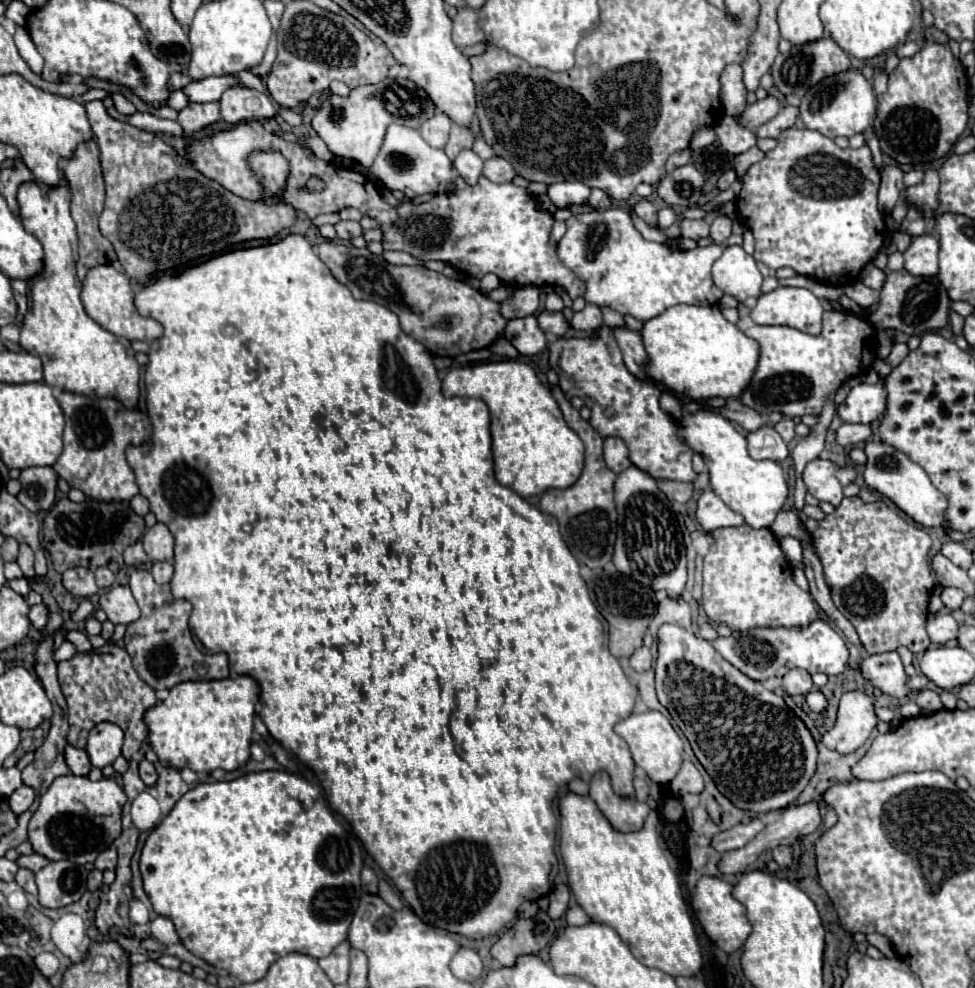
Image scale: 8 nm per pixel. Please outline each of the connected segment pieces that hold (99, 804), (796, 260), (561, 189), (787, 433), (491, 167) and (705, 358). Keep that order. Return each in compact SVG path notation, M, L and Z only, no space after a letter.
M59 776L39 800L39 808L29 822L29 842L47 860L95 862L99 852L107 850L121 836L121 810L125 802L127 796L113 778L91 782L87 776Z
M789 128L779 136L779 144L743 176L737 210L739 220L755 236L755 260L773 270L789 266L797 274L817 278L831 286L847 286L857 282L861 268L877 256L885 238L885 220L877 210L877 190L879 172L873 168L869 146L843 150L821 132Z
M561 182L549 186L549 198L557 208L567 208L571 204L585 204L591 188L581 182Z
M783 416L783 418L775 424L775 430L781 434L781 438L783 438L785 442L791 442L791 440L795 438L795 422L793 422L791 418L787 418L787 416Z
M495 156L495 158L491 158L491 160L485 162L483 176L487 176L491 182L503 184L503 182L511 182L517 176L517 172L513 170L513 164L511 162L507 162L505 158Z
M671 306L645 322L641 338L649 354L649 376L689 398L739 398L757 368L757 342L727 322L717 306Z

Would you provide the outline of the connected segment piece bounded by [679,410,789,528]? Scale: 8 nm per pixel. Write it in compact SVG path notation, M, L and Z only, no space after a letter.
M699 410L697 414L683 414L679 420L679 434L699 452L709 468L713 492L735 512L739 512L751 528L769 528L775 516L787 502L789 488L783 468L773 460L753 460L747 452L747 440L721 414Z

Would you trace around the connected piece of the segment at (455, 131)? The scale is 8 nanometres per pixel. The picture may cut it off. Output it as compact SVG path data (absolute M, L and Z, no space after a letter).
M453 124L453 126L451 126L449 142L447 142L447 146L445 146L445 152L447 152L447 156L453 160L453 158L461 152L461 148L471 148L473 142L475 142L475 134L471 132L471 128Z

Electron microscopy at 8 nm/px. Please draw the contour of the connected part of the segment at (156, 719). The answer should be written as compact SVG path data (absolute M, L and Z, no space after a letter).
M231 676L227 680L211 682L181 682L169 690L169 696L145 714L149 728L149 744L159 760L167 760L173 768L191 768L193 772L213 772L217 768L235 770L249 760L255 704L259 700L259 684L251 676Z

